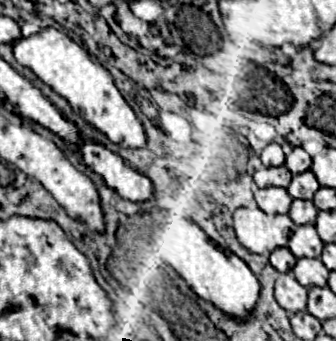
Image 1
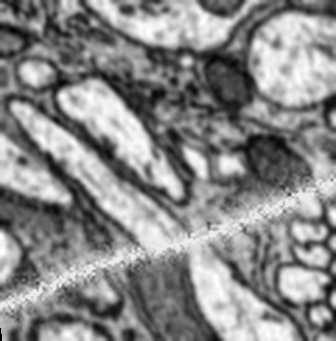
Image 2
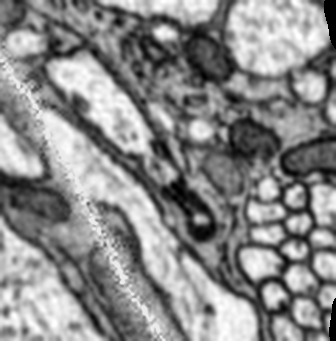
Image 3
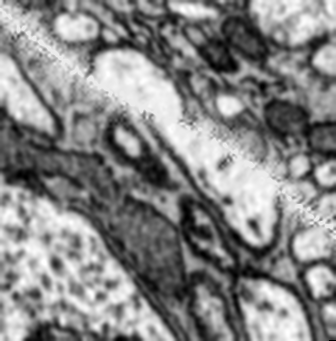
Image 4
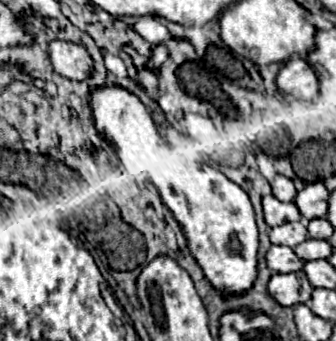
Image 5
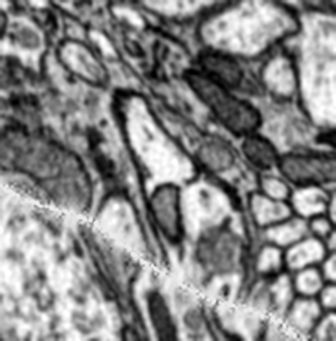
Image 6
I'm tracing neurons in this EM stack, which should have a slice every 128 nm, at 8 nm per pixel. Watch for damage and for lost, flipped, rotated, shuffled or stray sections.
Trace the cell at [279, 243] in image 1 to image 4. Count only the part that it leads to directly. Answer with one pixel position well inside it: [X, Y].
[309, 246]

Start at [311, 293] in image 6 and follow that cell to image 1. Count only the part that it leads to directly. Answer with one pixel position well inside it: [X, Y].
[305, 243]

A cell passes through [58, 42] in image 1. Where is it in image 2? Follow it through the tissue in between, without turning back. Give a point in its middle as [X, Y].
[92, 103]

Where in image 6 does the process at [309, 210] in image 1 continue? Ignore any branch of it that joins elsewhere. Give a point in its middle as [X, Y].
[309, 252]

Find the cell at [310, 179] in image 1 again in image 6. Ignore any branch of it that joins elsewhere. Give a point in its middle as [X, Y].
[320, 226]

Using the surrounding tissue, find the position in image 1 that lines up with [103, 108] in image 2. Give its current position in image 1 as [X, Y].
[72, 63]

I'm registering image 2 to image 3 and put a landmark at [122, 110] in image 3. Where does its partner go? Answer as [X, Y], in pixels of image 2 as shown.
[144, 142]

